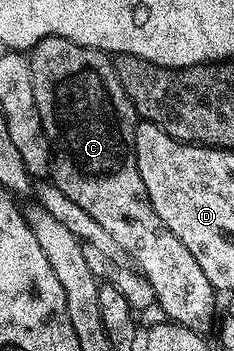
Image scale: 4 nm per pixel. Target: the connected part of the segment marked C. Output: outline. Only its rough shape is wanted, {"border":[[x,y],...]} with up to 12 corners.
{"border":[[61,36],[26,55],[53,181],[113,236],[167,320],[217,291],[165,228],[115,63]]}

